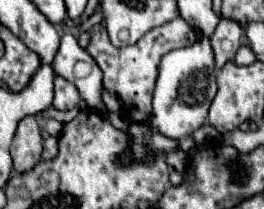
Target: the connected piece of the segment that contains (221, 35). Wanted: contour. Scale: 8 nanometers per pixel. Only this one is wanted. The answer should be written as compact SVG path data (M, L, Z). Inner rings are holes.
M221 17L215 33L211 35L211 47L213 47L213 55L215 55L215 67L221 69L223 63L227 63L227 59L233 59L237 49L241 45L245 45L245 31L243 27L233 21L233 19L225 19Z

